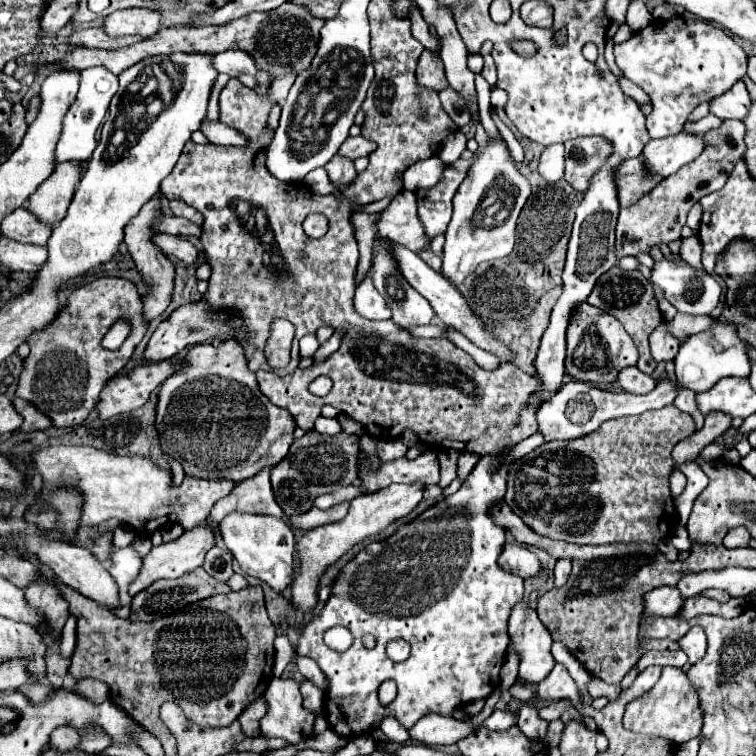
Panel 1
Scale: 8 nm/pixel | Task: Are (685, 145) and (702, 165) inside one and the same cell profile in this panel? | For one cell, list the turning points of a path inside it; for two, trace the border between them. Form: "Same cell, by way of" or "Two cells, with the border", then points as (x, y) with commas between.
Two cells, with the border (662, 179), (675, 174), (681, 166), (692, 162), (697, 156), (701, 155), (704, 148), (702, 135)

